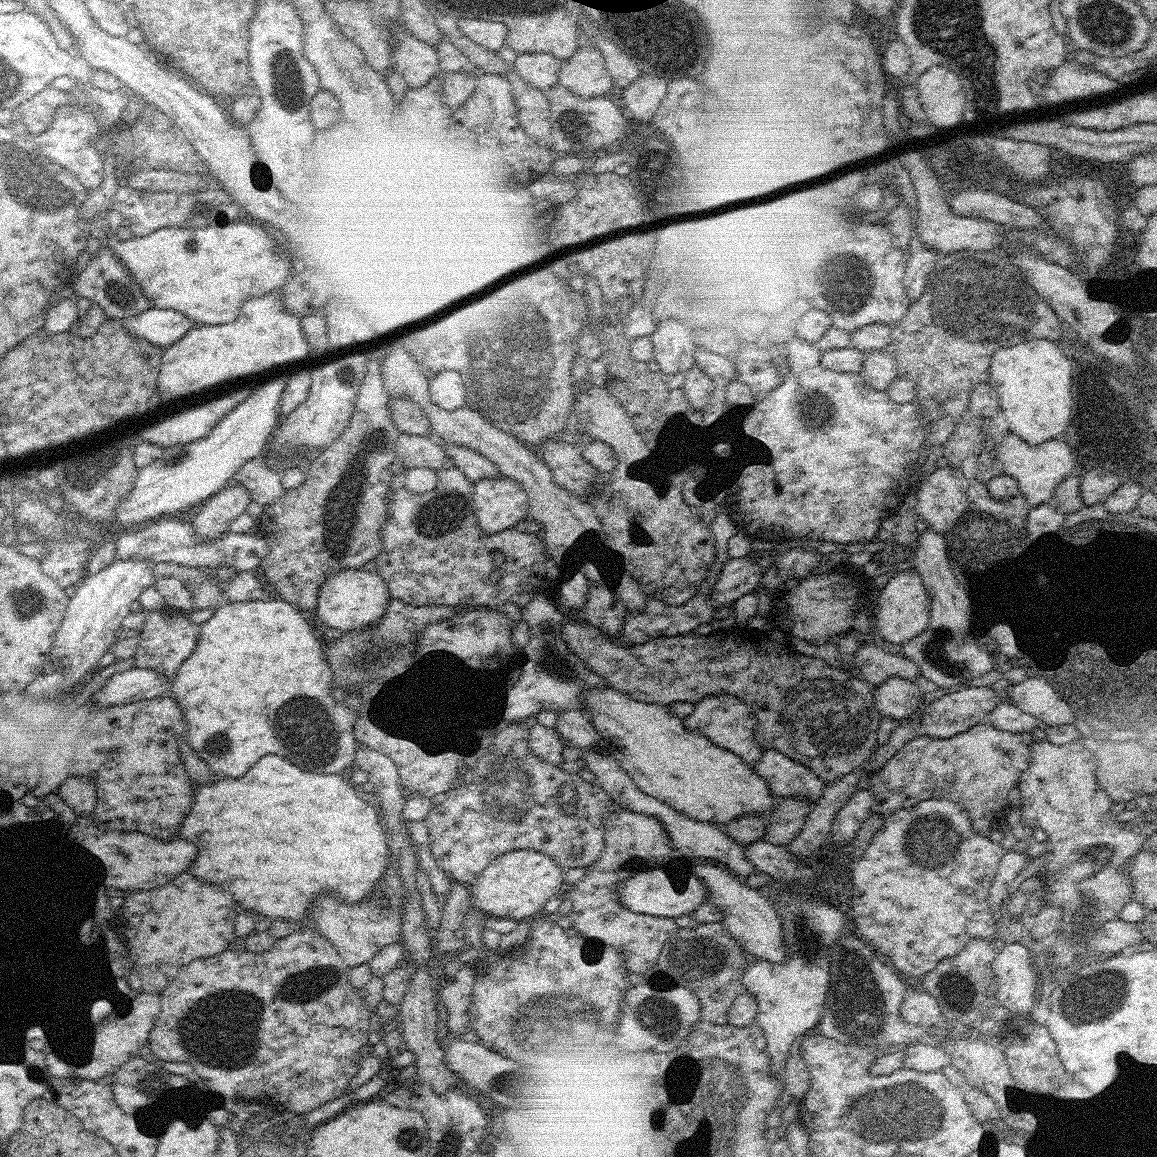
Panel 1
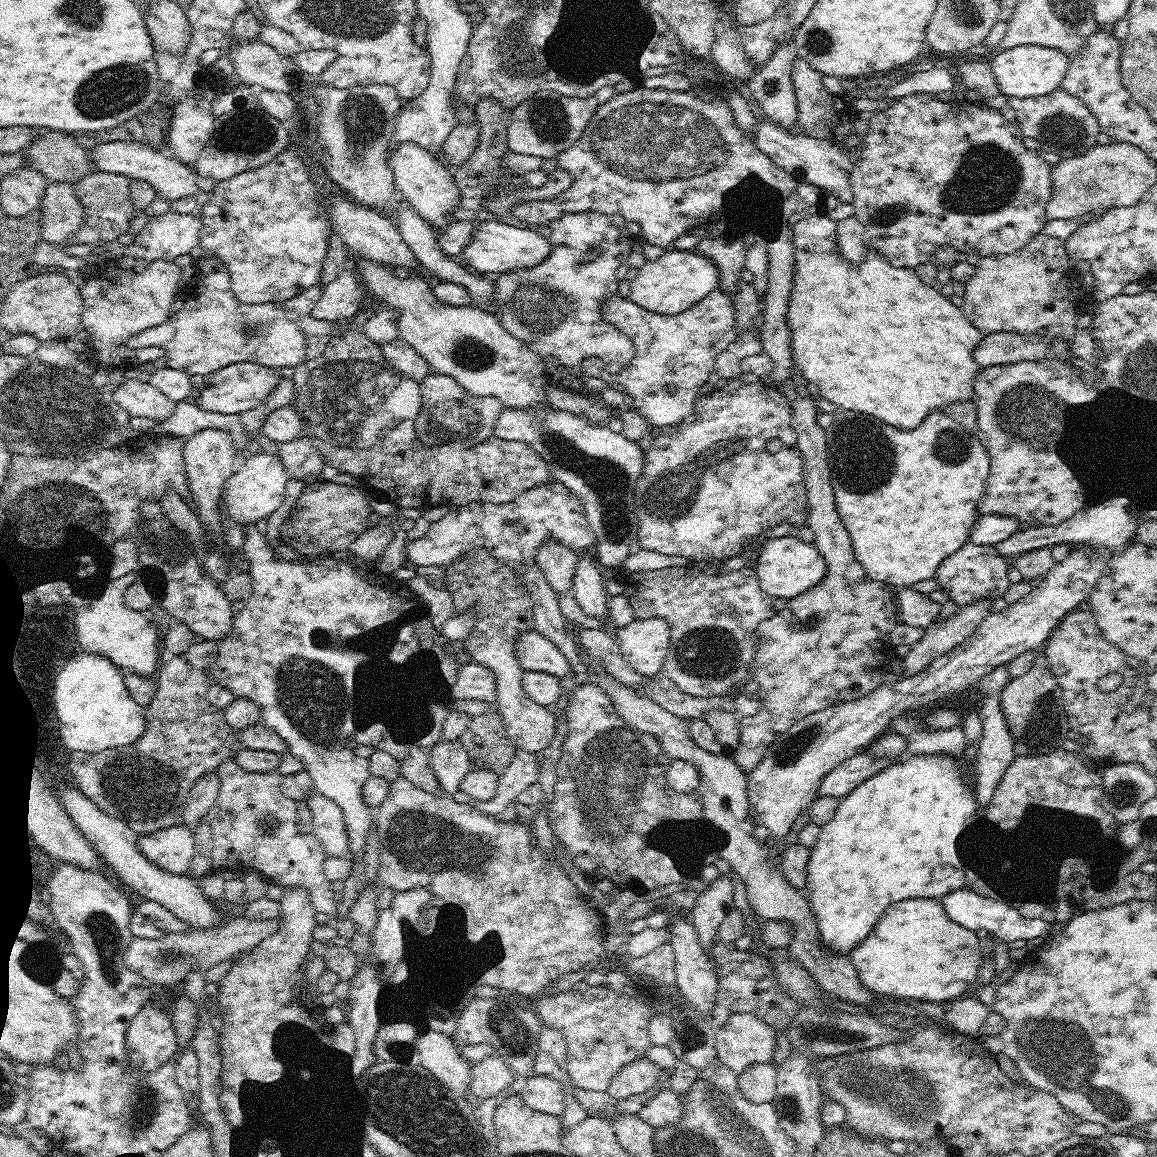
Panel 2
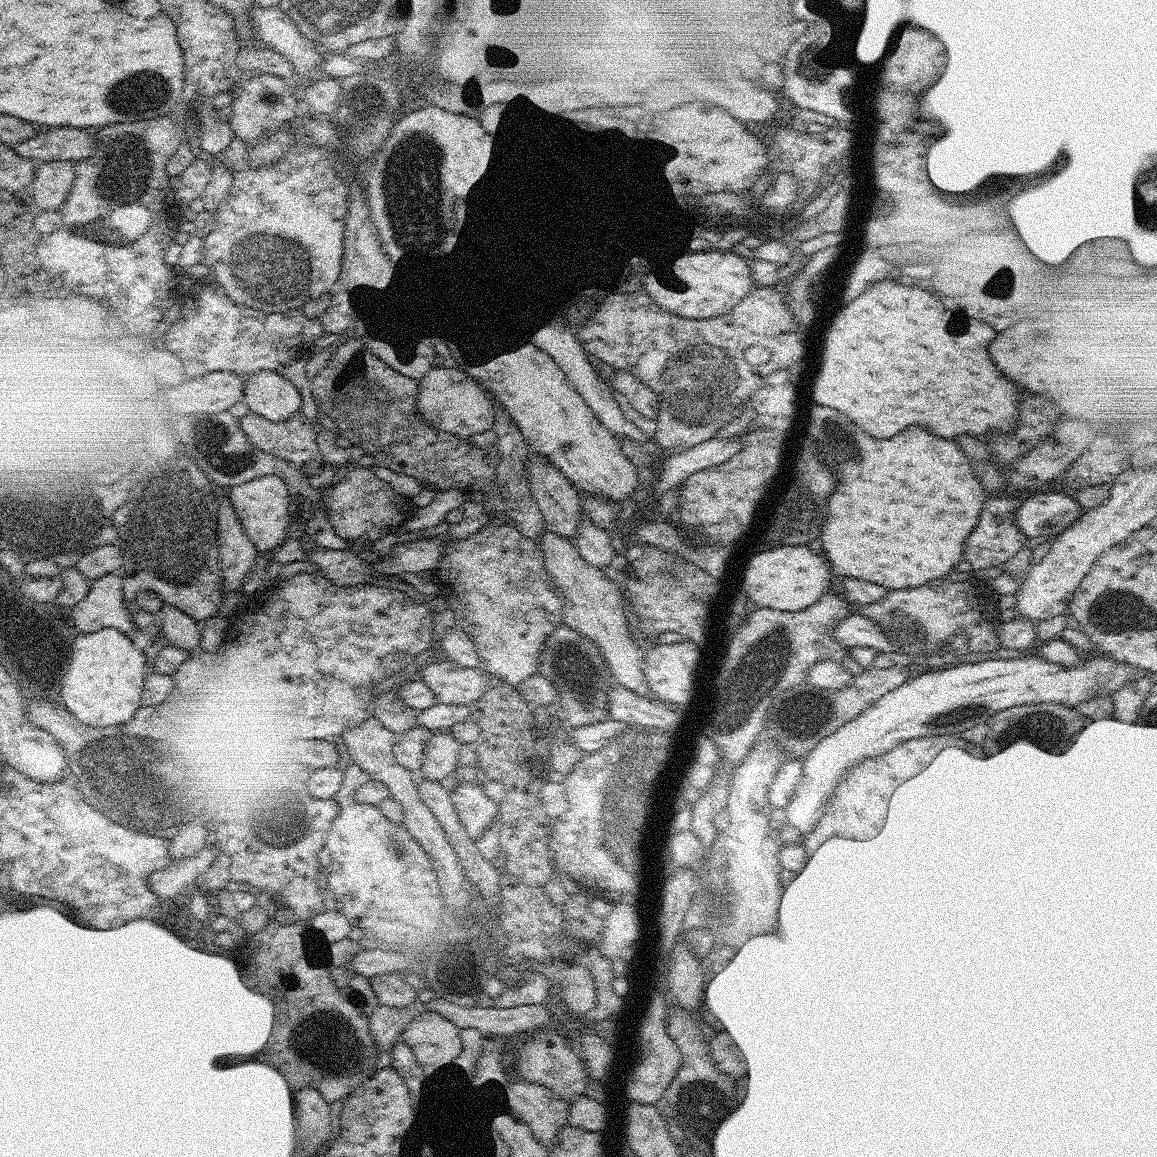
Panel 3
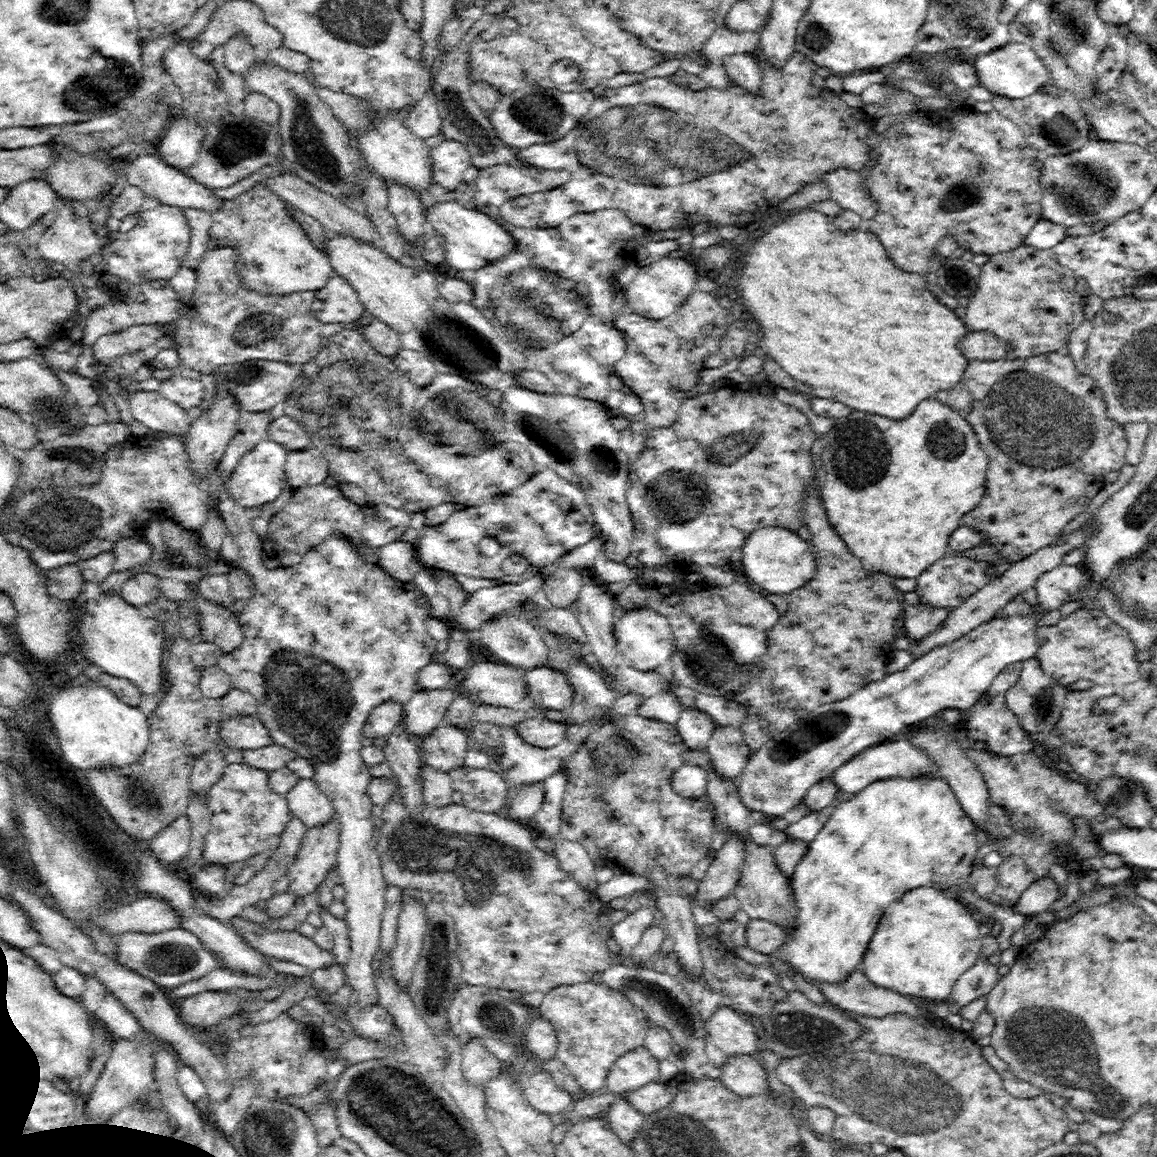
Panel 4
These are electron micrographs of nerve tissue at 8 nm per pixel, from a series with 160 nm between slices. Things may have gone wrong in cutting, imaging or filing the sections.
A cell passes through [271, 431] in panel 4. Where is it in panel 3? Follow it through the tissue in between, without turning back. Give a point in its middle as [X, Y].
[271, 395]

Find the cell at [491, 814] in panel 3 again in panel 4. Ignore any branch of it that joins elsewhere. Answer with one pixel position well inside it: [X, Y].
[445, 748]

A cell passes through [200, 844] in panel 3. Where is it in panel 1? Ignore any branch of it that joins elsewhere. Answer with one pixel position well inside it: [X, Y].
[915, 280]

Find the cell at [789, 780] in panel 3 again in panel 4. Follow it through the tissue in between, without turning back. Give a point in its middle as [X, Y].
[900, 760]

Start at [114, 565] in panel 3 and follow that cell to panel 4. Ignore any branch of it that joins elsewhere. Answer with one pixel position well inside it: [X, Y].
[130, 553]

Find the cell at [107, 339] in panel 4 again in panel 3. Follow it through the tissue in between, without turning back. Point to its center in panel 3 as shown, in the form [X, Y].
[214, 334]

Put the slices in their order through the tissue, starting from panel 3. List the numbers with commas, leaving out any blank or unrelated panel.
3, 1, 2, 4

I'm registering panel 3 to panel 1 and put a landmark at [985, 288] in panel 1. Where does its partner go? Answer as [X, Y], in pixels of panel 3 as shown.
[136, 794]

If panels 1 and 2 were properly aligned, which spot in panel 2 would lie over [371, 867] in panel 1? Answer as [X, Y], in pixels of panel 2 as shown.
[821, 316]

